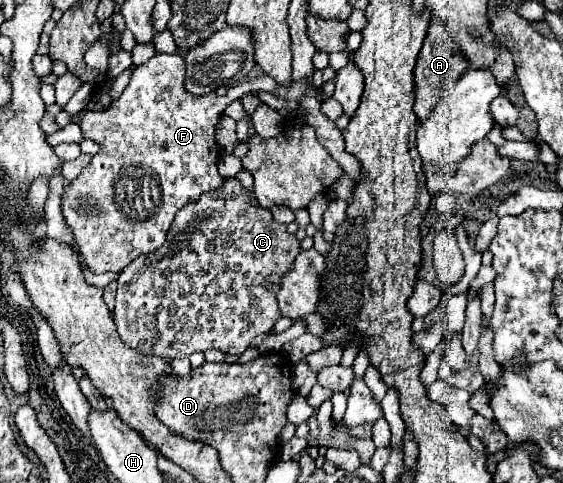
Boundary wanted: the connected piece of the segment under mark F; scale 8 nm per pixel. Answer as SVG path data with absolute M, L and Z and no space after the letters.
M156 53L144 65L132 69L132 77L122 95L112 101L112 105L104 111L80 111L80 129L84 137L100 143L100 151L94 155L90 165L82 171L76 181L72 181L62 195L62 215L66 223L72 227L76 243L80 245L82 255L86 257L86 265L94 273L116 271L120 273L128 263L132 263L138 255L150 253L158 249L166 233L174 221L178 209L182 209L188 201L198 199L202 193L218 187L222 177L216 169L218 163L218 145L214 139L216 123L230 101L248 92L266 91L290 99L302 99L304 91L308 91L308 83L292 81L288 87L278 85L268 75L258 76L228 89L224 96L216 93L194 97L184 87L184 57L178 53L166 55Z

